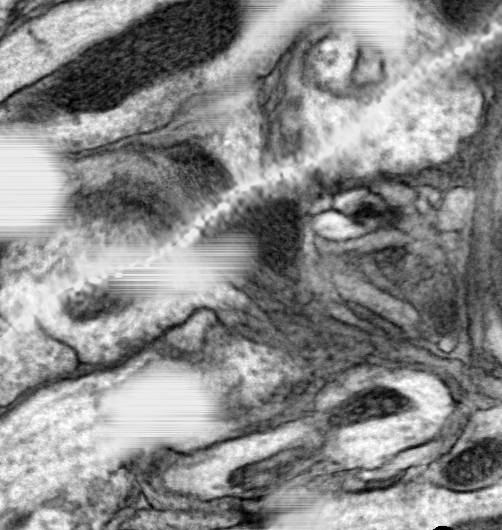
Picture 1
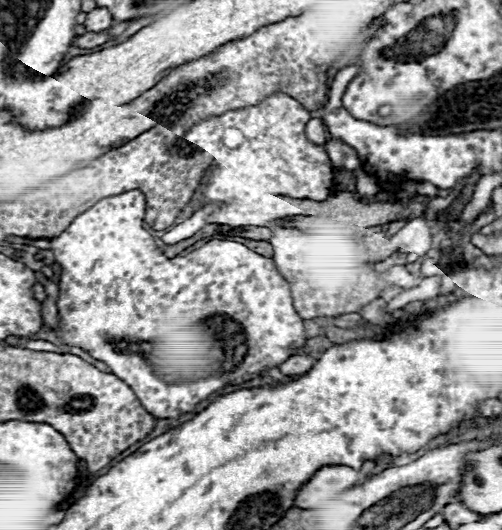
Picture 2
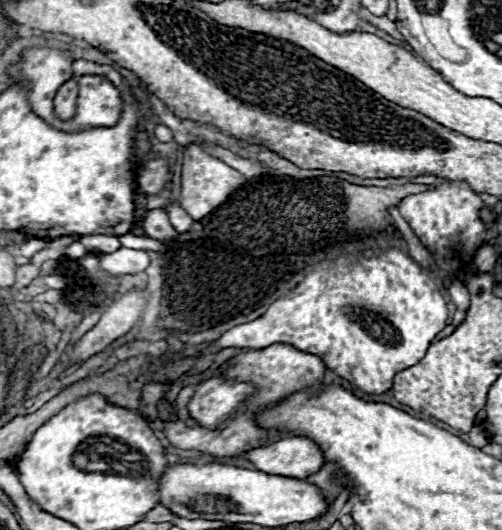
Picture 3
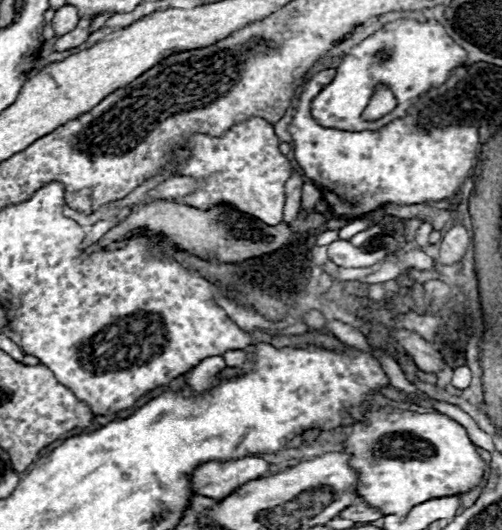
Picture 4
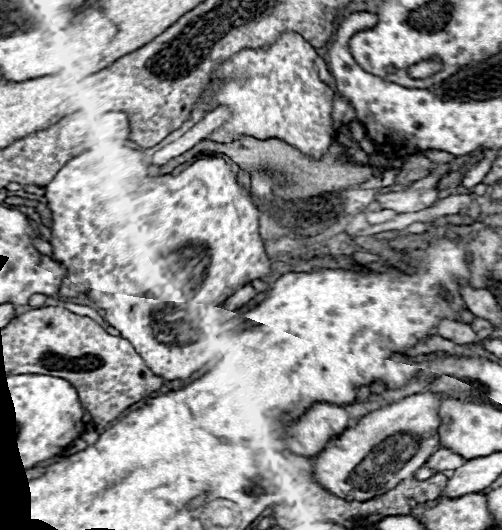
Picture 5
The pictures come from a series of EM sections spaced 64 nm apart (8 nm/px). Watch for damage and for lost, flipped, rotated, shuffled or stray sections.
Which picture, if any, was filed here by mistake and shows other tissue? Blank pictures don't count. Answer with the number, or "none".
none

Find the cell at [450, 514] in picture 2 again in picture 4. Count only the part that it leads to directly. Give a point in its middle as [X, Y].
[361, 513]

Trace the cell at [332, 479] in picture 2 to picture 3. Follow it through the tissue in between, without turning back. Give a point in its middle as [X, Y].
[291, 457]

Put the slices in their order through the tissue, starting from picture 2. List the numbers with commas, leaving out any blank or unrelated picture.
2, 5, 4, 1, 3

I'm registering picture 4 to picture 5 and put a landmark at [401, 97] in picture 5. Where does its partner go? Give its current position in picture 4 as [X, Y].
[355, 146]

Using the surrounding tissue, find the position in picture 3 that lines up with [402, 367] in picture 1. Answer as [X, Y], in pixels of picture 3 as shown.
[70, 417]

